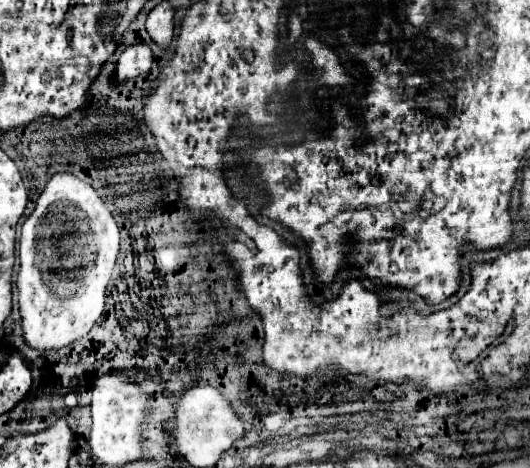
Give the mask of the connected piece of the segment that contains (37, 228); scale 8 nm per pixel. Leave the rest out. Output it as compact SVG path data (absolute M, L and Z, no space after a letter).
M56 173L38 197L34 213L20 229L20 271L16 279L24 339L44 351L56 351L86 335L104 311L104 293L120 249L120 227L98 191L72 173Z

